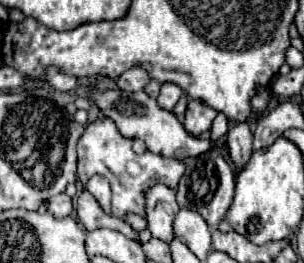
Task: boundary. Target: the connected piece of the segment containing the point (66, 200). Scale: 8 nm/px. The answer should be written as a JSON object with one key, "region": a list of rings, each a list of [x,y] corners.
{"region":[[[57,194],[47,202],[47,210],[55,216],[55,218],[65,218],[71,214],[73,206],[71,206],[71,198],[67,194]]]}

